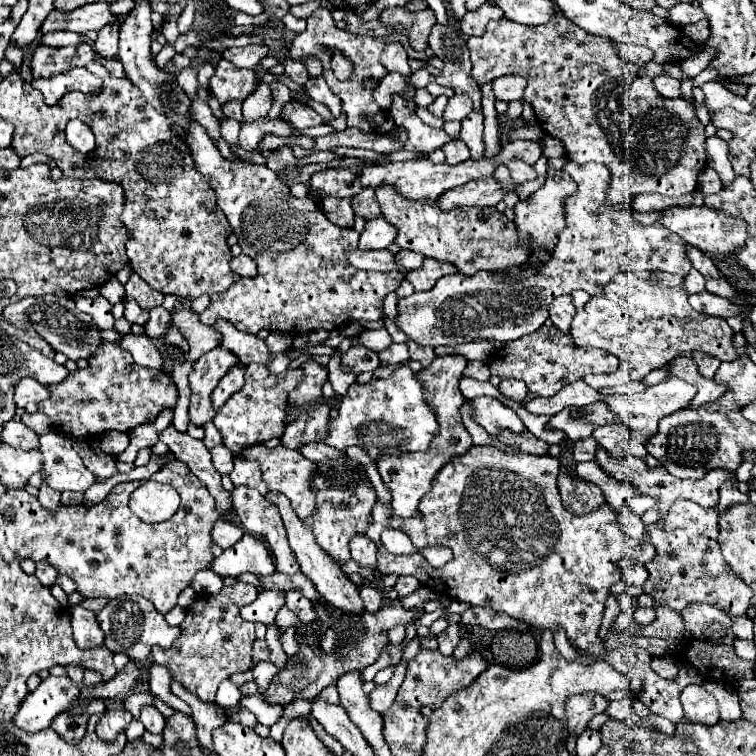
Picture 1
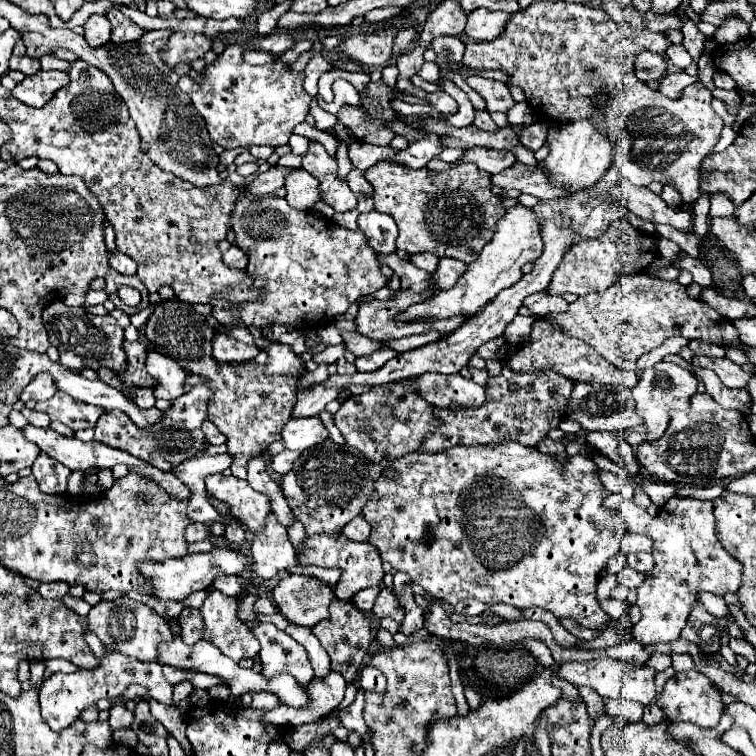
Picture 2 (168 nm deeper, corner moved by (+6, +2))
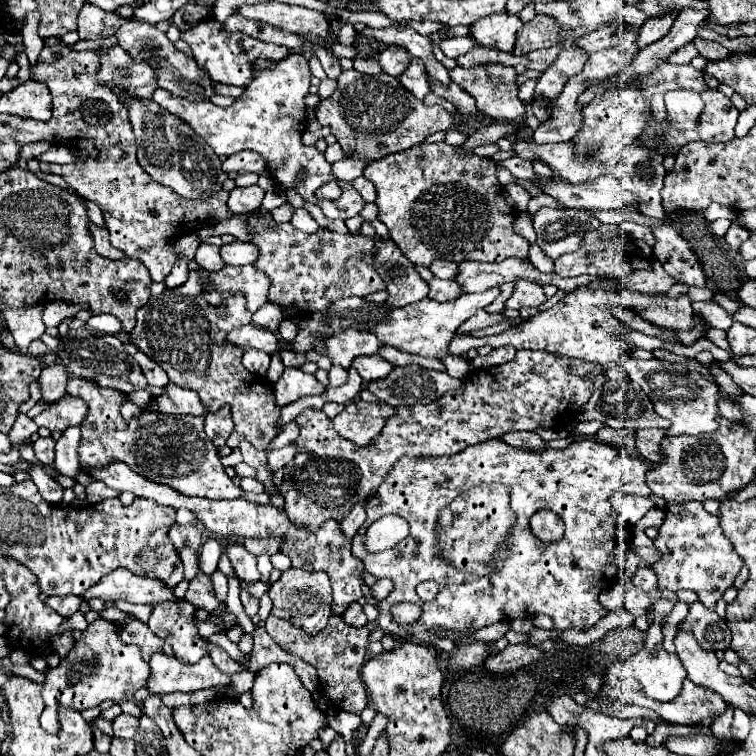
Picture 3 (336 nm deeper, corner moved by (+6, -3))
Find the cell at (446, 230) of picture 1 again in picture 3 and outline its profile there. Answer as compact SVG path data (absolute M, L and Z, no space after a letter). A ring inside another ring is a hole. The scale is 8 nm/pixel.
M445 142L419 144L371 162L363 176L377 188L379 220L389 228L393 242L413 264L429 266L433 260L501 262L507 258L527 258L529 254L527 240L513 232L515 210L505 202L505 190L497 182L495 162L489 158L461 154Z

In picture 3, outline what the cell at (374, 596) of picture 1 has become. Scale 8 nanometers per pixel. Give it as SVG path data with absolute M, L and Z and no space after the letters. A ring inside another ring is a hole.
M359 602L357 604L349 604L349 608L343 614L343 620L347 624L353 624L353 626L365 626L369 622L367 616L365 616L365 612L363 612L363 606Z

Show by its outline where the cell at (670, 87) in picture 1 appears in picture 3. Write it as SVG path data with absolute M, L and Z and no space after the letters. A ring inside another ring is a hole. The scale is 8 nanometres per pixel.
M673 90L665 94L667 114L675 122L679 130L691 130L697 124L697 116L703 110L703 100L697 92L689 90Z

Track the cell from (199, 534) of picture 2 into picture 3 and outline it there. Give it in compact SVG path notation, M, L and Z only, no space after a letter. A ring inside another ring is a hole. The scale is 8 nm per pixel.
M173 524L169 530L169 538L179 550L179 556L185 564L185 580L193 580L193 576L199 572L199 548L203 542L203 534L195 526Z

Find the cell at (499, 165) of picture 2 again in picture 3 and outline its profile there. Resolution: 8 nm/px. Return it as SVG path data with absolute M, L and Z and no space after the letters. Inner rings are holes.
M513 156L513 158L509 158L509 160L501 160L499 166L501 166L501 168L507 168L513 176L523 178L523 180L529 180L529 178L535 176L535 172L533 172L533 168L531 168L531 162L529 162L529 160L521 160L521 158L517 158L517 156Z

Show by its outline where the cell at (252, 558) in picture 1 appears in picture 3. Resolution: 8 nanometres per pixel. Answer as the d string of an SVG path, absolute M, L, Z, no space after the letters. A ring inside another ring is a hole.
M117 568L115 572L103 576L93 588L89 588L83 598L101 598L103 602L135 602L157 606L165 600L179 600L175 598L173 588L165 588L161 580L153 580L151 576L137 576L127 568Z

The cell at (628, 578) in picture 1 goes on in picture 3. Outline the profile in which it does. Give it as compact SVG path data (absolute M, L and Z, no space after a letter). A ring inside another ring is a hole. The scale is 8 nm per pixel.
M637 568L637 572L633 574L631 582L633 582L635 588L645 590L645 592L657 588L657 576L655 576L655 572L651 568Z

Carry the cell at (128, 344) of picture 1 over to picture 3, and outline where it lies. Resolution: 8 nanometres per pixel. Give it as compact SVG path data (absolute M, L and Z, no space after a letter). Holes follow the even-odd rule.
M169 382L165 392L155 396L153 402L159 406L161 414L195 414L205 416L205 406L201 404L197 392L191 388L177 388L173 382Z

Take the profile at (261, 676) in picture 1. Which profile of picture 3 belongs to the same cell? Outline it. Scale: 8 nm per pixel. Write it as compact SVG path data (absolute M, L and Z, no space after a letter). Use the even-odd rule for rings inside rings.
M153 654L149 660L151 678L145 684L153 694L161 692L195 692L201 688L225 688L231 684L231 676L221 672L211 656L203 656L197 664L181 664L175 656Z

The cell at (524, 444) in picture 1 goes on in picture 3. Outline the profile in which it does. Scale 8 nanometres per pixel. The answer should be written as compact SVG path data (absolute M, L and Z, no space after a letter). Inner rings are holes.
M519 350L513 362L475 370L465 376L465 392L449 392L441 400L431 404L417 404L409 408L397 408L397 416L389 418L381 434L369 446L357 446L345 438L341 438L331 420L325 416L323 410L307 408L297 416L297 424L301 428L297 442L295 458L285 466L285 478L281 484L281 496L285 498L285 512L289 520L297 526L307 528L309 532L317 532L321 524L327 520L343 520L357 502L365 502L377 494L377 488L383 484L387 472L401 456L413 458L429 458L429 456L453 456L465 450L471 444L479 444L485 440L493 440L503 436L503 432L517 432L517 430L537 430L537 428L551 428L563 430L569 418L575 418L579 408L591 398L591 394L605 384L603 368L599 364L591 364L585 360L573 360L565 356L557 356L551 352L535 352L535 350ZM585 374L591 374L591 380L585 380Z

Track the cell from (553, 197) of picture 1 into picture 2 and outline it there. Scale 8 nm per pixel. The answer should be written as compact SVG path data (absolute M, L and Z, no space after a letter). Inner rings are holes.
M511 207L507 213L497 221L497 231L493 239L483 247L477 261L473 261L467 273L459 279L457 287L449 291L439 291L437 295L409 305L403 313L399 313L397 321L427 321L427 319L449 319L453 315L475 315L493 295L499 291L515 285L523 277L523 265L533 263L543 251L539 225L533 217L533 211L527 207Z

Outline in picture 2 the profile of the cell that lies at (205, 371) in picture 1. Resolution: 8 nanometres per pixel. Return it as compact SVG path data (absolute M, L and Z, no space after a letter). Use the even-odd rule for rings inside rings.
M219 333L213 337L213 357L217 361L245 361L245 359L255 359L259 355L259 347L257 345L247 345L231 335Z

